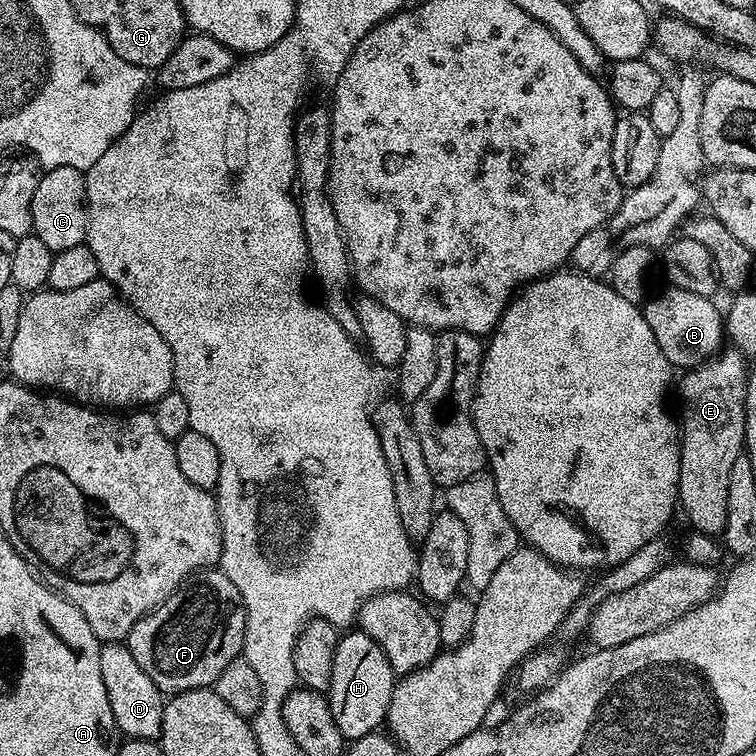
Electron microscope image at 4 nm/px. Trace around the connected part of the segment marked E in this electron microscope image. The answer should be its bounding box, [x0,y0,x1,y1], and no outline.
[678,346,750,537]

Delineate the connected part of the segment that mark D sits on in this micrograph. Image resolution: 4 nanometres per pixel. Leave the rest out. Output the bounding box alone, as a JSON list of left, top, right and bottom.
[98,643,166,740]

